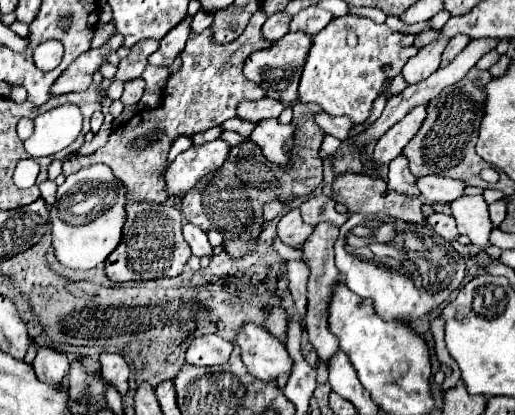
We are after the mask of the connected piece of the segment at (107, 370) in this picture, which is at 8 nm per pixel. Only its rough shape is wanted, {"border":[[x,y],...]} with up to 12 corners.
{"border":[[100,354],[102,376],[124,396],[128,364],[120,354]]}

